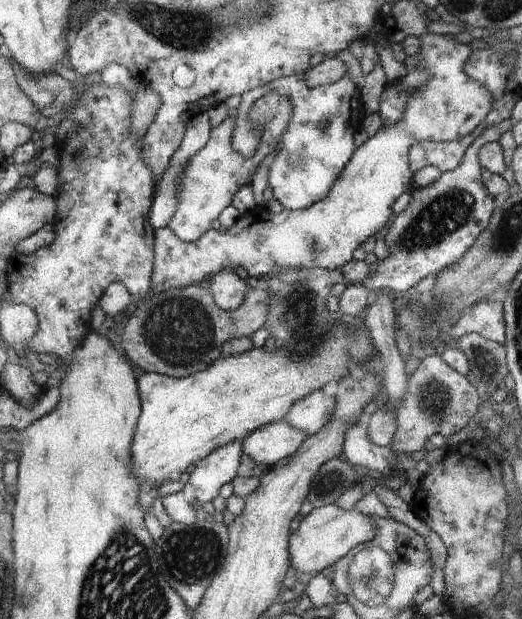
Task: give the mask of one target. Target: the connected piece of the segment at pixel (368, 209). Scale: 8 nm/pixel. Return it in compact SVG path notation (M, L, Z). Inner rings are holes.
M429 33L418 39L421 45L419 45L419 53L414 55L417 59L417 67L429 73L431 79L425 85L415 88L413 93L409 93L409 99L405 103L407 107L401 121L389 127L383 126L378 133L356 148L351 161L340 173L325 199L303 211L283 210L275 214L263 207L257 207L251 213L241 215L227 233L221 234L210 229L198 241L190 243L178 239L168 228L155 230L155 260L151 292L157 294L172 288L183 288L198 283L204 285L207 279L223 269L235 271L237 266L245 268L253 279L263 279L266 273L274 269L274 265L279 268L340 269L345 263L353 260L355 249L361 246L370 235L375 234L376 237L382 235L394 215L391 206L412 187L412 175L409 169L411 145L415 141L448 142L463 139L469 133L473 133L493 109L493 95L489 89L485 89L485 85L479 84L478 81L471 80L463 69L465 61L473 50L469 45L455 41L455 35L451 34Z

